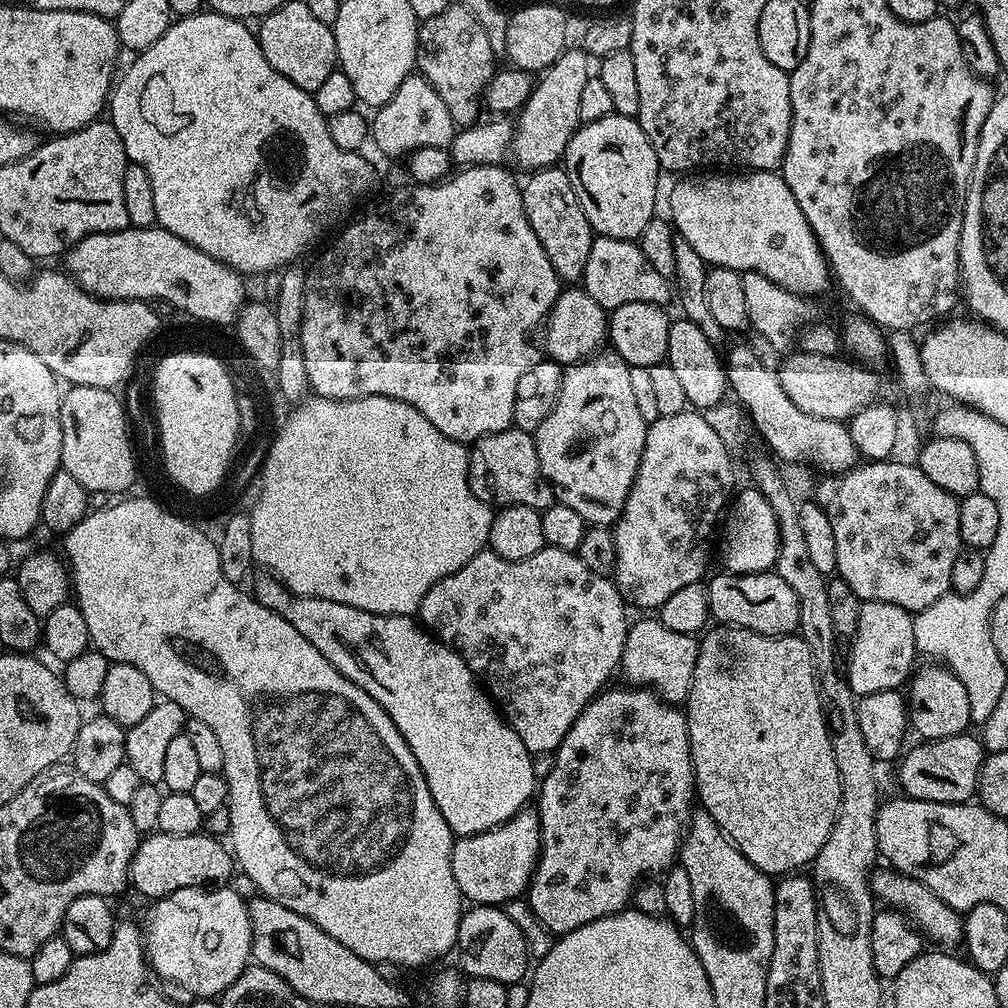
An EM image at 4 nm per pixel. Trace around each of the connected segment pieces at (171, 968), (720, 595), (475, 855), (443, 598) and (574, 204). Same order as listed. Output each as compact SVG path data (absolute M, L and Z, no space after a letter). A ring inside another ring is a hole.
M216 886L211 890L205 890L204 888L183 888L182 890L174 890L174 894L161 896L153 904L156 905L152 908L153 916L152 921L148 924L148 928L146 924L144 951L151 971L155 973L159 979L161 976L162 979L169 980L172 984L177 984L182 991L189 992L189 997L192 998L216 998L224 993L226 989L244 973L245 968L249 967L250 961L252 960L252 916L248 912L245 897L240 897L239 894L232 889L232 886Z
M727 570L707 581L708 610L720 626L735 626L763 636L791 636L798 629L798 594L775 570L737 576Z
M525 806L505 824L473 836L461 836L453 843L452 869L460 887L460 895L465 901L472 900L468 902L476 906L504 906L507 905L507 900L525 895L532 872L536 868L536 859L540 856L540 814L539 811L532 809L531 812L530 809L531 807Z
M545 546L522 561L508 561L491 550L479 552L462 570L430 586L418 620L470 666L528 751L552 754L584 707L609 683L612 671L619 669L630 623L624 608L626 601L609 577L594 574L577 553Z
M560 166L538 168L529 176L532 177L522 184L526 218L534 234L538 234L538 242L542 242L546 258L550 258L550 266L554 266L561 281L583 281L594 233L578 202L578 194L574 194L574 186L570 186L570 178Z

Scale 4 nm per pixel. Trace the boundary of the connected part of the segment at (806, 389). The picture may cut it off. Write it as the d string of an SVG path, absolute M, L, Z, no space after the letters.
M796 350L788 355L792 354L793 356L786 357L778 364L778 375L782 390L786 390L786 398L790 398L790 402L794 402L798 410L803 410L814 418L848 422L863 408L868 408L881 399L880 376L868 369L871 367L851 359L840 360L839 355L823 356L803 350Z

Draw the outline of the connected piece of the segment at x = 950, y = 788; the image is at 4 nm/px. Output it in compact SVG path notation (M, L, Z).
M961 734L941 740L924 740L923 742L916 742L920 744L914 745L912 749L909 747L898 760L900 784L904 787L903 795L914 800L929 800L943 804L963 804L971 801L976 796L978 774L986 753L983 743L977 737L975 740L974 737L968 735Z

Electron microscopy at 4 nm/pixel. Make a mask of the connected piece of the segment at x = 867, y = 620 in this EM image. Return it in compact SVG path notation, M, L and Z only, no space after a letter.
M863 601L858 614L858 630L850 641L850 647L852 653L848 656L846 675L857 698L878 694L882 690L894 692L903 689L913 675L915 660L918 660L913 613L890 602Z

